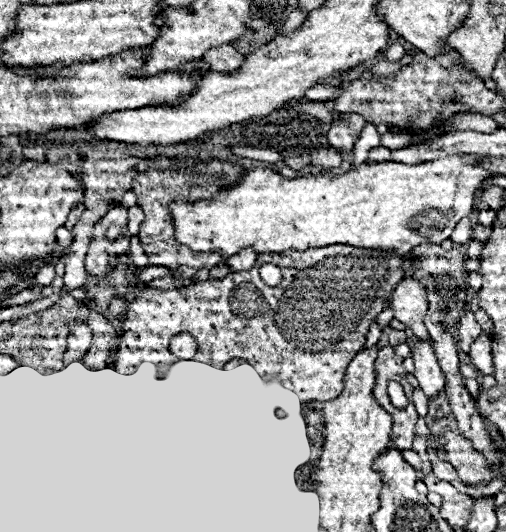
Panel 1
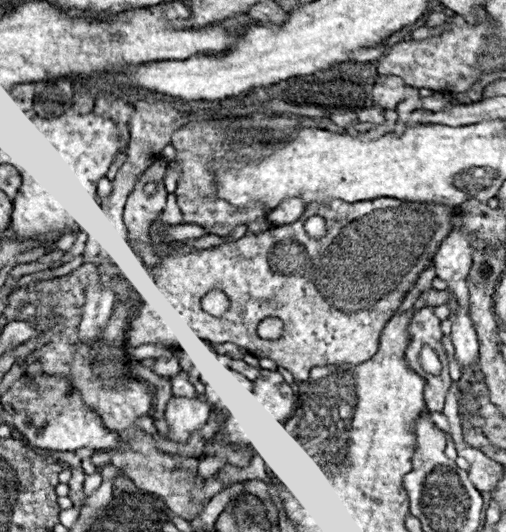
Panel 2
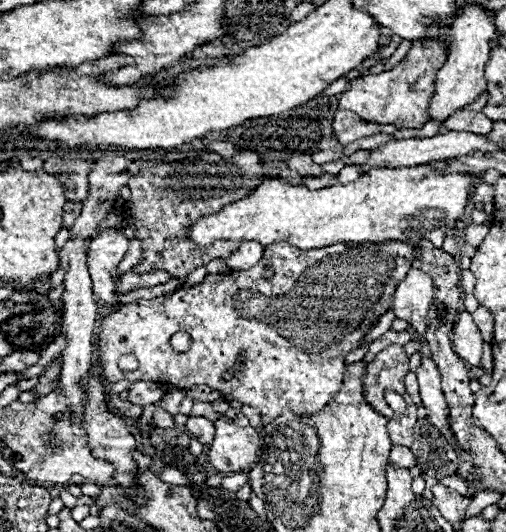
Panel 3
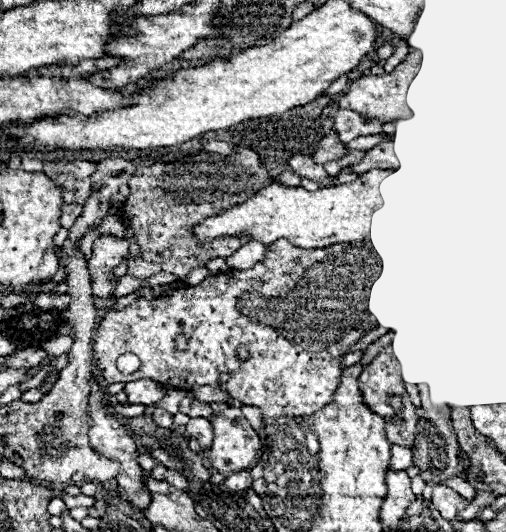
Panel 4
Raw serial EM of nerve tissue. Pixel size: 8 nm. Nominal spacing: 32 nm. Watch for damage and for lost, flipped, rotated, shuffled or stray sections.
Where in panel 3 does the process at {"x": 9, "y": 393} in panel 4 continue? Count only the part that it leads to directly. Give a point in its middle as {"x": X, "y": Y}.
{"x": 9, "y": 396}

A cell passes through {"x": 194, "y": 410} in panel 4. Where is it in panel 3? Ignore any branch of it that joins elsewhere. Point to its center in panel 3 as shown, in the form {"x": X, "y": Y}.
{"x": 201, "y": 409}

